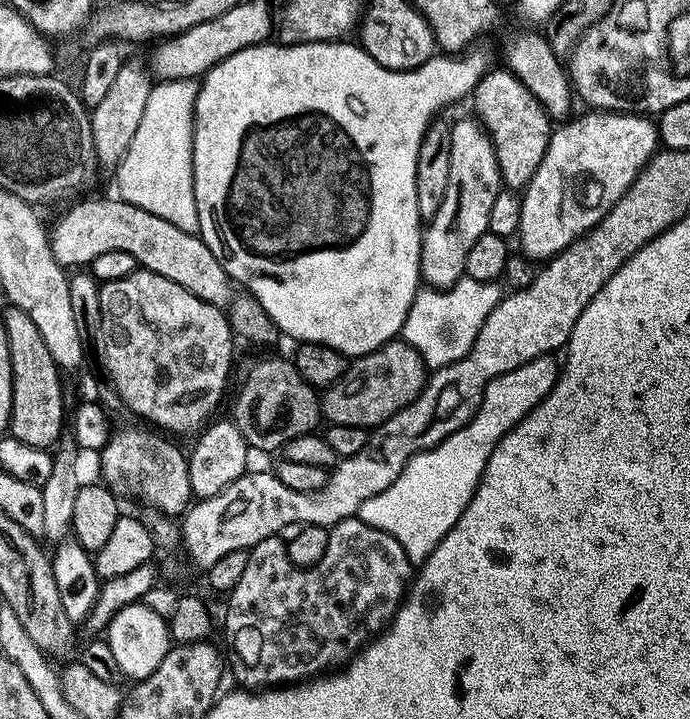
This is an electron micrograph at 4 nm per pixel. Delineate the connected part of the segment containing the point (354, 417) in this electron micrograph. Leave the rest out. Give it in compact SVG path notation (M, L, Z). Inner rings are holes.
M395 339L383 344L380 348L375 348L373 352L367 352L364 356L357 356L351 361L346 370L346 374L342 374L342 378L338 378L338 382L334 382L322 392L322 416L328 424L337 424L338 426L358 426L359 428L367 428L369 430L377 428L382 422L386 422L398 410L404 409L406 405L412 404L414 398L418 396L427 383L428 370L421 355L411 345L401 339Z

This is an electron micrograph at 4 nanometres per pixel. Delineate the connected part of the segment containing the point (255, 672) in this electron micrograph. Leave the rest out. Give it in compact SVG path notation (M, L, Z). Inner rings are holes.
M355 516L329 529L327 544L330 552L313 568L295 568L288 557L288 545L280 536L266 538L248 552L242 579L227 593L228 613L224 616L224 640L228 643L226 660L241 689L271 690L277 686L292 686L347 665L369 640L384 631L404 603L414 579L414 565L406 558L406 550L402 550L390 534Z

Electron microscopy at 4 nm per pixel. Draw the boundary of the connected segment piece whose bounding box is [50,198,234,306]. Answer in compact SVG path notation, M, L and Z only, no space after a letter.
M119 198L84 200L74 205L53 228L51 226L50 243L54 258L65 266L88 266L98 254L106 254L106 250L122 250L125 254L134 254L141 269L182 286L208 304L227 305L234 295L233 281L197 233L178 230L174 222L166 222L166 218L158 218L158 214L150 214L150 210L142 210Z

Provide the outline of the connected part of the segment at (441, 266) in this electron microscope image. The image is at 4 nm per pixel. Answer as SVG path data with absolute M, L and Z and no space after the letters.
M475 118L460 120L451 125L448 133L450 138L450 182L446 182L446 198L442 198L442 206L438 206L438 214L427 221L423 229L420 256L420 278L429 289L447 289L460 281L464 276L466 254L470 254L470 246L482 238L484 232L489 231L491 210L494 202L502 191L500 167L498 158L494 154L492 137L484 130L483 124Z

